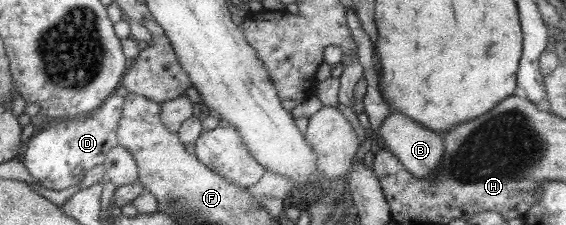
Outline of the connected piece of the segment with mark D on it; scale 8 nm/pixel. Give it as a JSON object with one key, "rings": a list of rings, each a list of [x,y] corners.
{"rings":[[[114,94],[100,105],[96,112],[89,114],[88,118],[58,120],[54,126],[42,129],[33,137],[30,137],[24,144],[20,161],[30,176],[36,179],[37,183],[48,190],[60,191],[79,184],[88,170],[95,166],[102,165],[112,147],[118,145],[119,122],[122,120],[123,96]]]}

